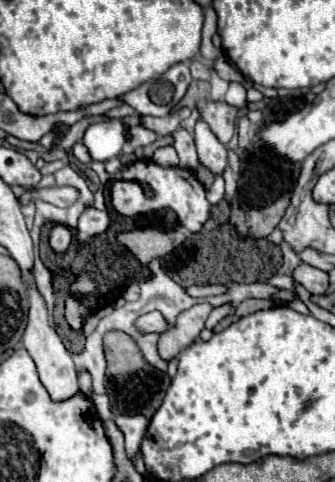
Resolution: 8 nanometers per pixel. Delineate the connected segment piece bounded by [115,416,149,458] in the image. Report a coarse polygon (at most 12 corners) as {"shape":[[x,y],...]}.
{"shape":[[117,416],[125,434],[127,456],[139,452],[149,420],[145,416]]}

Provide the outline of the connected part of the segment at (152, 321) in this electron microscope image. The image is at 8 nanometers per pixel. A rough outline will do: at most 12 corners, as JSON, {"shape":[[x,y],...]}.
{"shape":[[159,312],[137,320],[141,332],[165,332],[169,324]]}

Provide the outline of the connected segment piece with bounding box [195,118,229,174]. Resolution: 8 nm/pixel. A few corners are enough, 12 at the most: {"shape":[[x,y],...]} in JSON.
{"shape":[[203,122],[195,124],[199,160],[213,174],[227,166],[227,148]]}

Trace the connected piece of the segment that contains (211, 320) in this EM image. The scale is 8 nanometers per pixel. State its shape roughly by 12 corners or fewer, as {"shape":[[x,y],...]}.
{"shape":[[231,304],[213,308],[205,328],[213,330],[217,322],[233,312]]}

